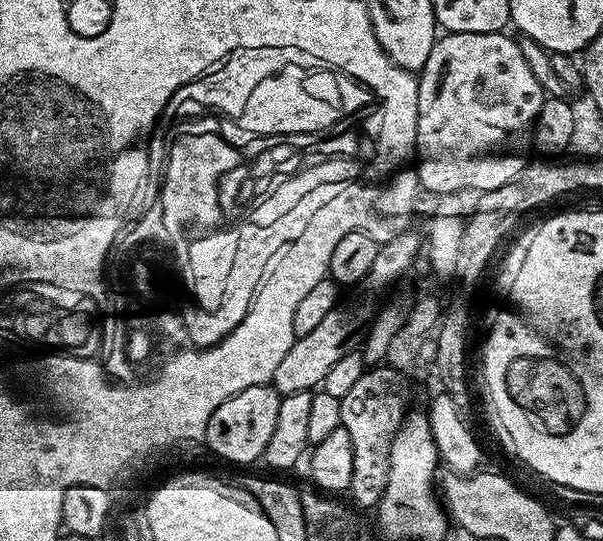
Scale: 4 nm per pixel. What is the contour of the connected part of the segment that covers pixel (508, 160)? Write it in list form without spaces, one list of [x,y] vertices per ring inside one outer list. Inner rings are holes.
[[[450,32],[448,34],[442,35],[440,39],[438,39],[437,43],[433,45],[433,49],[431,50],[431,58],[427,58],[427,62],[422,66],[421,71],[419,73],[419,79],[417,82],[417,89],[419,90],[419,118],[417,119],[417,146],[415,149],[415,171],[417,174],[417,182],[418,185],[422,189],[425,188],[429,192],[461,192],[464,188],[474,188],[474,193],[480,194],[483,192],[490,192],[491,190],[495,190],[499,186],[503,186],[507,182],[511,182],[515,179],[519,173],[524,170],[527,160],[526,157],[523,158],[521,156],[513,156],[513,136],[521,136],[530,131],[532,129],[533,123],[537,120],[537,115],[539,114],[539,110],[543,106],[543,102],[547,98],[547,94],[545,91],[541,89],[539,82],[535,80],[535,74],[531,74],[531,66],[527,66],[527,58],[523,58],[523,54],[521,53],[521,45],[518,43],[516,39],[512,40],[509,37],[509,34],[505,32],[492,32],[491,34],[459,34],[458,32]]]

